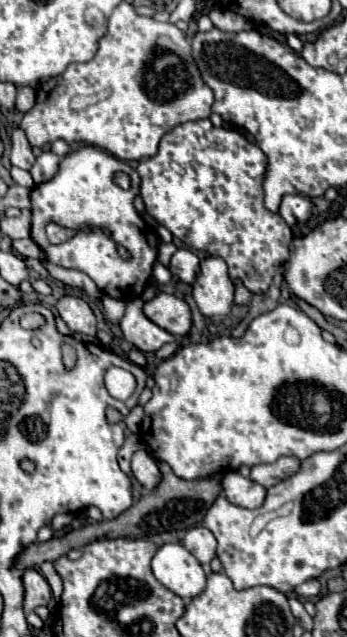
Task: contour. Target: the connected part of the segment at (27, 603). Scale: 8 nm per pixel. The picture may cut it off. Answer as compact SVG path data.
M26 569L22 575L24 583L24 611L30 613L38 605L48 605L52 599L52 591L48 581L36 571L36 569Z

